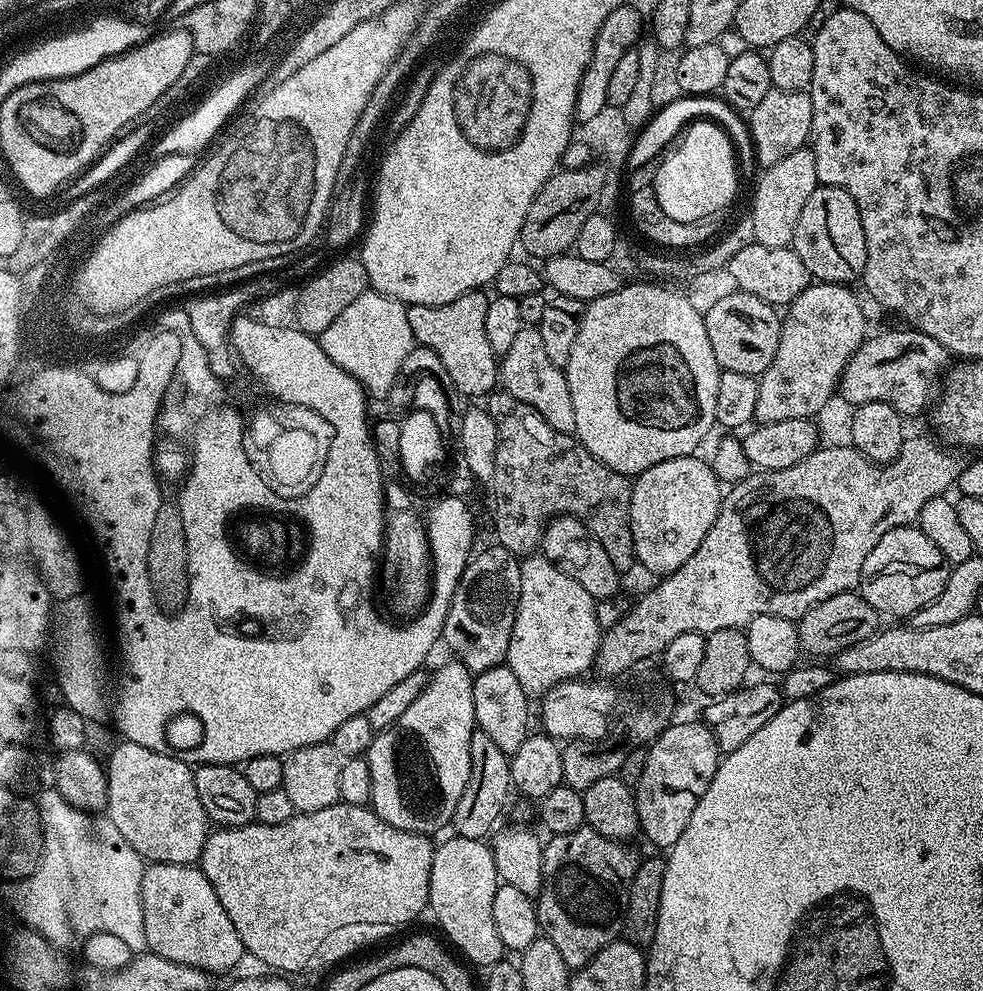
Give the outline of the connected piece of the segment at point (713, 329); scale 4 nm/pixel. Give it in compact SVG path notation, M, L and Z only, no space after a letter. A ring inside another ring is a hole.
M732 290L729 296L716 300L703 313L706 334L710 338L710 346L714 350L714 358L723 371L735 370L737 374L750 374L759 378L774 362L774 354L778 350L782 316L779 316L773 305L762 302L762 298L754 298L754 294L746 294Z

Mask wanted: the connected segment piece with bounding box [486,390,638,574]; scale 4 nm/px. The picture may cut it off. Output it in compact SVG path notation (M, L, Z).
M493 391L487 397L486 407L498 430L498 454L494 458L494 478L490 482L490 488L496 495L495 543L513 552L517 558L523 558L541 547L544 525L549 518L561 514L575 516L593 532L598 542L602 542L617 572L627 574L632 567L635 569L638 561L630 518L633 481L590 454L590 450L586 450L575 435L554 430L533 408L526 406L526 402L518 402L510 393Z

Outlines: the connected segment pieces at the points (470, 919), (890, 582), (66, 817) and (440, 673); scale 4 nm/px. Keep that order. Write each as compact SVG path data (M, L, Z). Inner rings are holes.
M457 835L451 839L441 848L439 845L432 854L428 891L430 912L436 915L441 930L448 935L447 943L465 961L473 960L486 970L506 956L502 938L498 938L498 930L494 926L494 894L498 877L492 849L484 840L471 840Z
M919 527L895 528L882 534L878 546L866 554L858 591L872 608L885 617L912 618L916 612L934 602L938 594L942 594L949 571L950 565L942 550L938 550L938 546L934 546L934 542L930 542L930 538L926 538Z
M55 790L39 793L44 853L31 876L15 885L12 904L23 923L61 950L83 946L94 934L118 934L133 954L149 951L142 900L146 861L118 834L104 814L89 814L70 806Z
M459 662L451 663L442 665L436 673L433 671L429 675L428 684L422 690L422 694L418 694L418 698L414 698L414 703L410 706L410 710L406 710L406 714L402 714L402 718L398 721L395 728L376 735L374 742L370 746L370 750L366 753L366 759L370 766L370 776L372 778L370 807L376 815L398 830L433 834L432 832L438 831L439 828L447 829L451 825L452 815L458 806L458 798L462 798L462 790L466 790L466 782L470 778L470 742L472 741L472 733L477 731L476 703L474 702L474 690L472 689L474 676L473 673L468 671L465 664Z

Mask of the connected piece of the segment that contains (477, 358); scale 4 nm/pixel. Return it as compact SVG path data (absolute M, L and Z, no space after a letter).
M483 291L470 292L449 304L413 304L408 308L408 321L413 341L421 348L434 350L446 366L457 393L487 397L498 384L498 354L486 338L486 310L489 297Z

